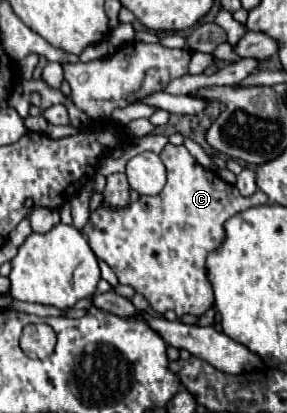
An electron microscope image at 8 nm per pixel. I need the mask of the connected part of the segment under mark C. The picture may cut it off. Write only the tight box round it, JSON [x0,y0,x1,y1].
[81,143,269,317]

